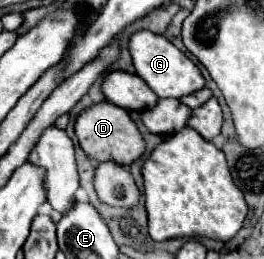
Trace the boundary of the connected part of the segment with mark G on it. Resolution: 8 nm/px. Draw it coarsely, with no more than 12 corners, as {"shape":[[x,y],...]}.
{"shape":[[151,30],[129,36],[135,74],[159,98],[205,86],[199,68]]}

